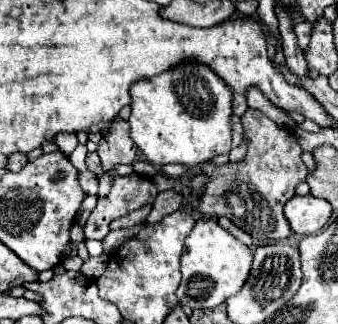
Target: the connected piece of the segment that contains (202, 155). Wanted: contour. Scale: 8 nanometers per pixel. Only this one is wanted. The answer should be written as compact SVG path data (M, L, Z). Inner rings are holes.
M184 64L168 74L160 74L156 78L140 80L132 86L132 116L130 116L130 136L136 146L146 154L150 164L164 166L164 164L184 164L186 168L200 166L220 154L230 154L232 150L232 92L228 86L212 74L206 66Z

